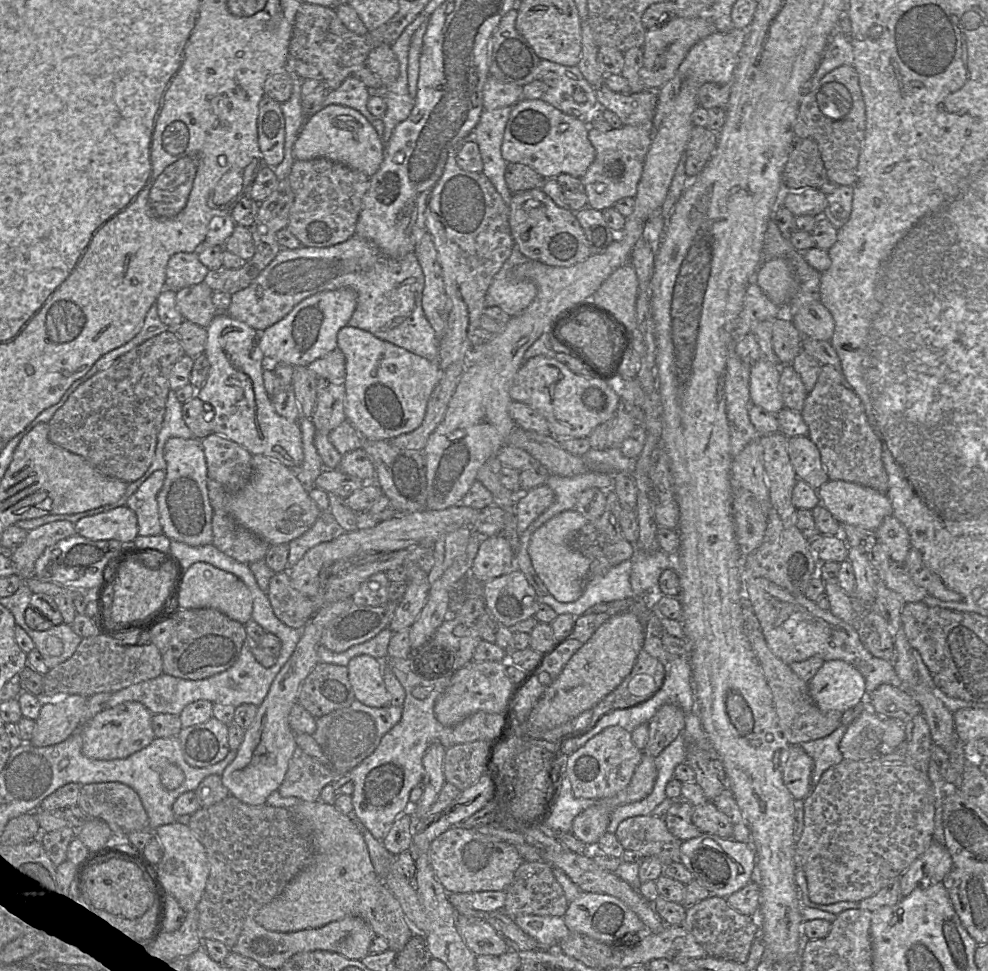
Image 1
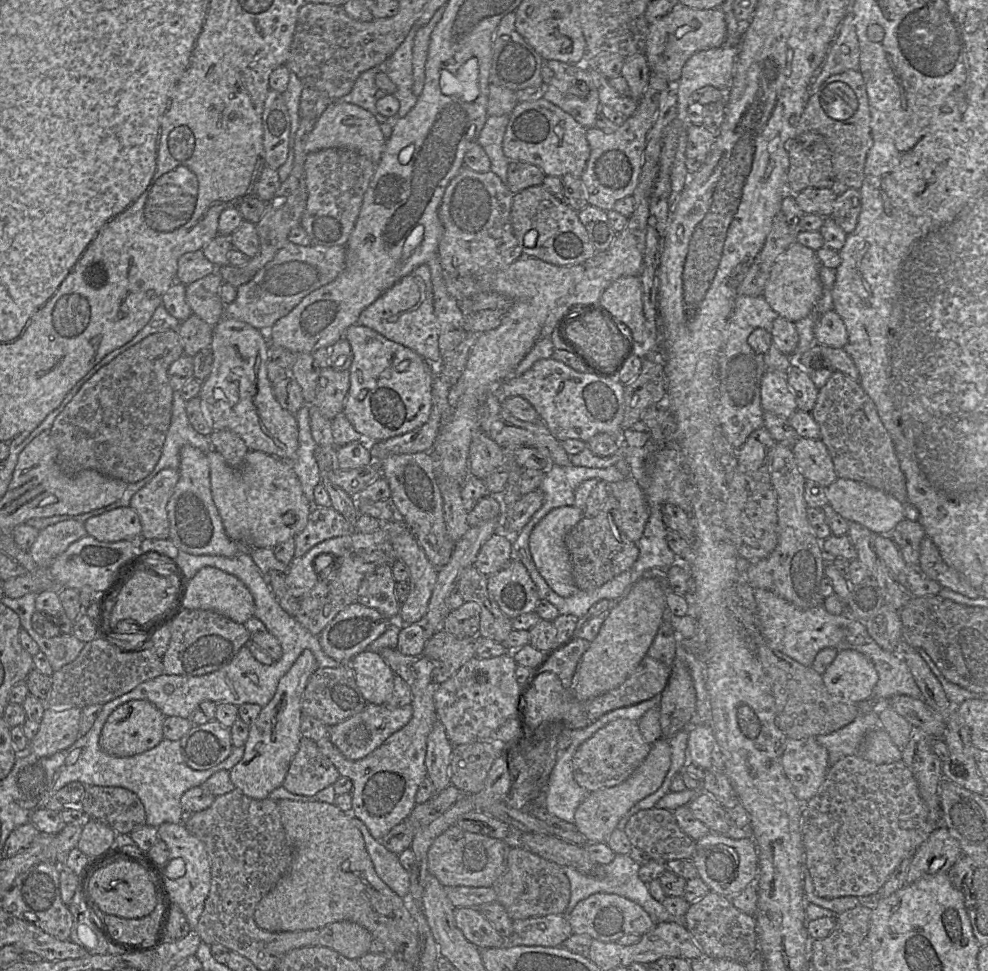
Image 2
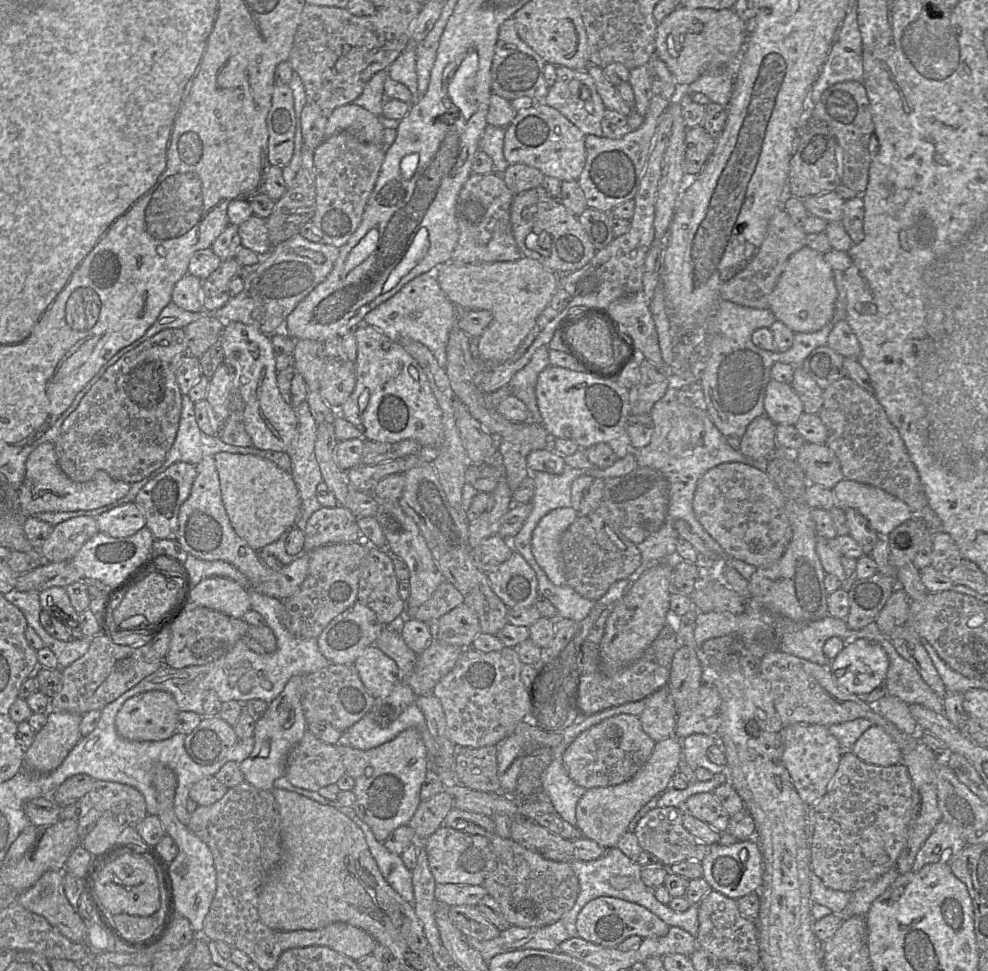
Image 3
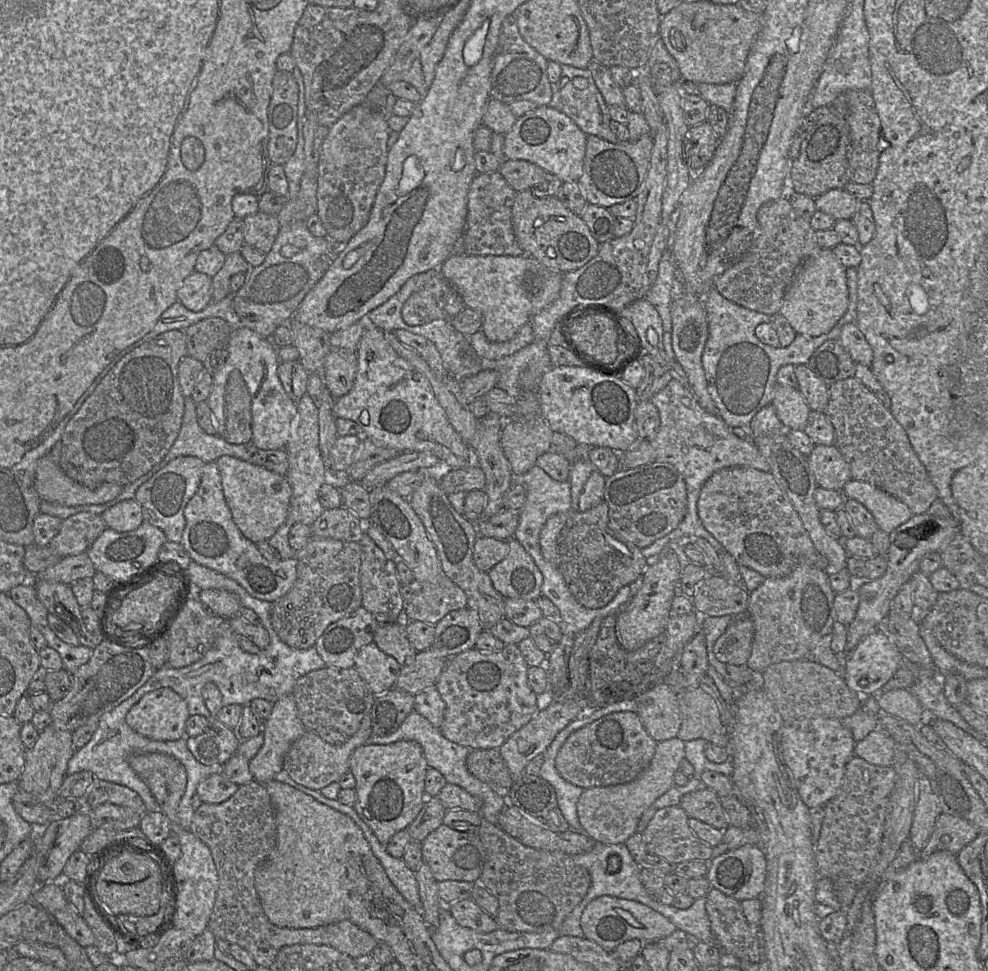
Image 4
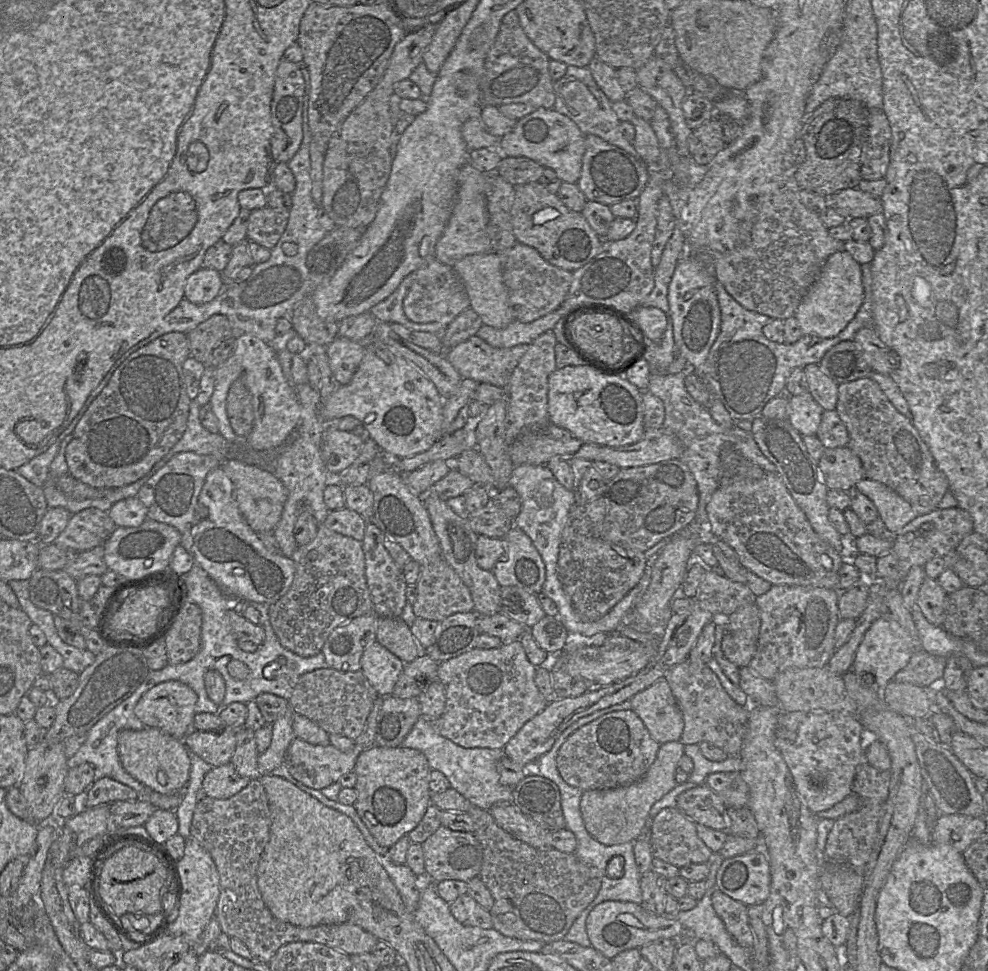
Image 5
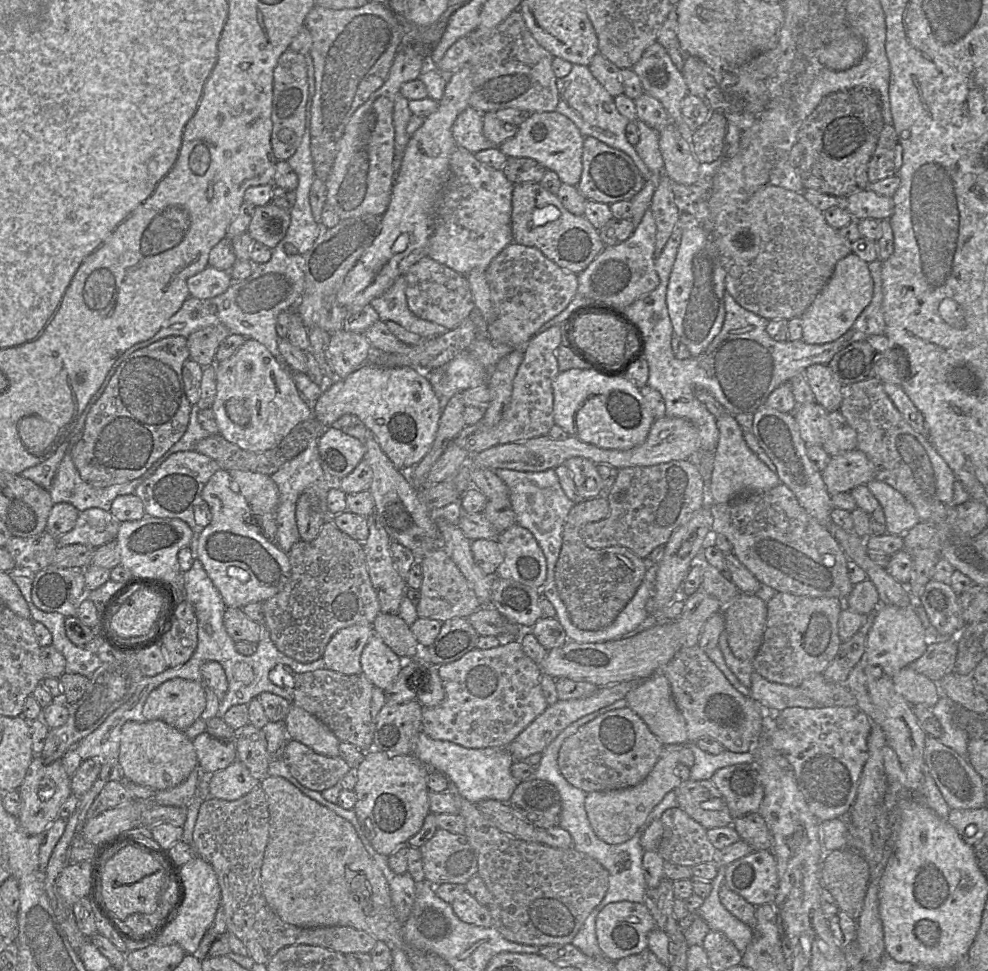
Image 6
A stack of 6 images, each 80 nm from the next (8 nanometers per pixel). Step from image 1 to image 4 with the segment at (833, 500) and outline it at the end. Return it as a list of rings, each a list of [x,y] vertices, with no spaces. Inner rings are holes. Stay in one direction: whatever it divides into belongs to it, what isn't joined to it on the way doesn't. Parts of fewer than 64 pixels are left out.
[[[852,479],[841,492],[845,499],[854,499],[863,504],[873,515],[878,528],[888,534],[913,515],[905,503],[865,481]]]

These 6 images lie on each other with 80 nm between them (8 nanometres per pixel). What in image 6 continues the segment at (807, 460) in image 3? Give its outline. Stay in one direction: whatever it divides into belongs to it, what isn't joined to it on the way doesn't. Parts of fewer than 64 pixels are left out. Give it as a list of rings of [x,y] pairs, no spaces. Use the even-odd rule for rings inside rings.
[[[858,449],[831,456],[820,473],[830,496],[875,480],[874,464]]]

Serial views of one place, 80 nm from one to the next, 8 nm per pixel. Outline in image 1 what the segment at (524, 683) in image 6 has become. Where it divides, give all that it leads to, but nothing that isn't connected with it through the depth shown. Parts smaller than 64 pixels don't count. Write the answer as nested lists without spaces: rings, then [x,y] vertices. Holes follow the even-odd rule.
[[[471,661],[461,669],[455,671],[450,679],[448,687],[438,697],[434,706],[436,719],[444,726],[451,727],[462,722],[464,719],[477,712],[503,714],[510,717],[518,683],[513,683],[507,675],[508,662],[496,661]]]

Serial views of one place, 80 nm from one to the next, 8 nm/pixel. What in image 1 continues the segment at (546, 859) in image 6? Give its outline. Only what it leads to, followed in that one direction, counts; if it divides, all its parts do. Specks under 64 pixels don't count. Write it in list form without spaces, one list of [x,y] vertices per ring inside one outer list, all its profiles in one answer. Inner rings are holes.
[[[523,861],[514,874],[511,884],[505,889],[504,913],[510,917],[538,915],[563,917],[568,907],[563,888],[553,875],[553,867],[546,861]]]

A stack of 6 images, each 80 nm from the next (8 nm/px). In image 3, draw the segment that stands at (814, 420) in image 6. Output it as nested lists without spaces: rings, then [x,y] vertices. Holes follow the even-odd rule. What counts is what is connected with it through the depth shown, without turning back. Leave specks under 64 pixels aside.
[[[773,378],[767,384],[764,409],[776,423],[795,425],[804,412],[803,403],[790,384]]]

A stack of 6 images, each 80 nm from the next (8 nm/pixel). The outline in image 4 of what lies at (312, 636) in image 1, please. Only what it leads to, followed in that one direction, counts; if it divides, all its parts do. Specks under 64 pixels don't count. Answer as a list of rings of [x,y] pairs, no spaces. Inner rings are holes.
[[[292,693],[274,703],[269,718],[263,723],[264,742],[258,753],[249,761],[254,780],[262,784],[273,780],[283,770],[284,760],[291,745],[306,728],[299,718]]]

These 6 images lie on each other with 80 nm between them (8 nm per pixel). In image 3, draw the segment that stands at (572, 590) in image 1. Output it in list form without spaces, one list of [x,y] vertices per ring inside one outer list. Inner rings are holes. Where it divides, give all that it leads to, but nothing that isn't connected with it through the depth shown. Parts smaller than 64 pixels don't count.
[[[573,507],[557,508],[538,522],[532,535],[532,553],[549,580],[557,585],[566,584],[561,536],[577,519]]]

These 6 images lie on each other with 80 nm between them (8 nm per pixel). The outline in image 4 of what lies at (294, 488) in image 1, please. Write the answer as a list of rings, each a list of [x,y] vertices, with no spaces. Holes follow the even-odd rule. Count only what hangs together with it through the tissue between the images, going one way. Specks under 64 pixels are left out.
[[[228,455],[219,457],[216,463],[226,503],[239,530],[255,544],[270,539],[288,514],[292,490],[286,476]]]

